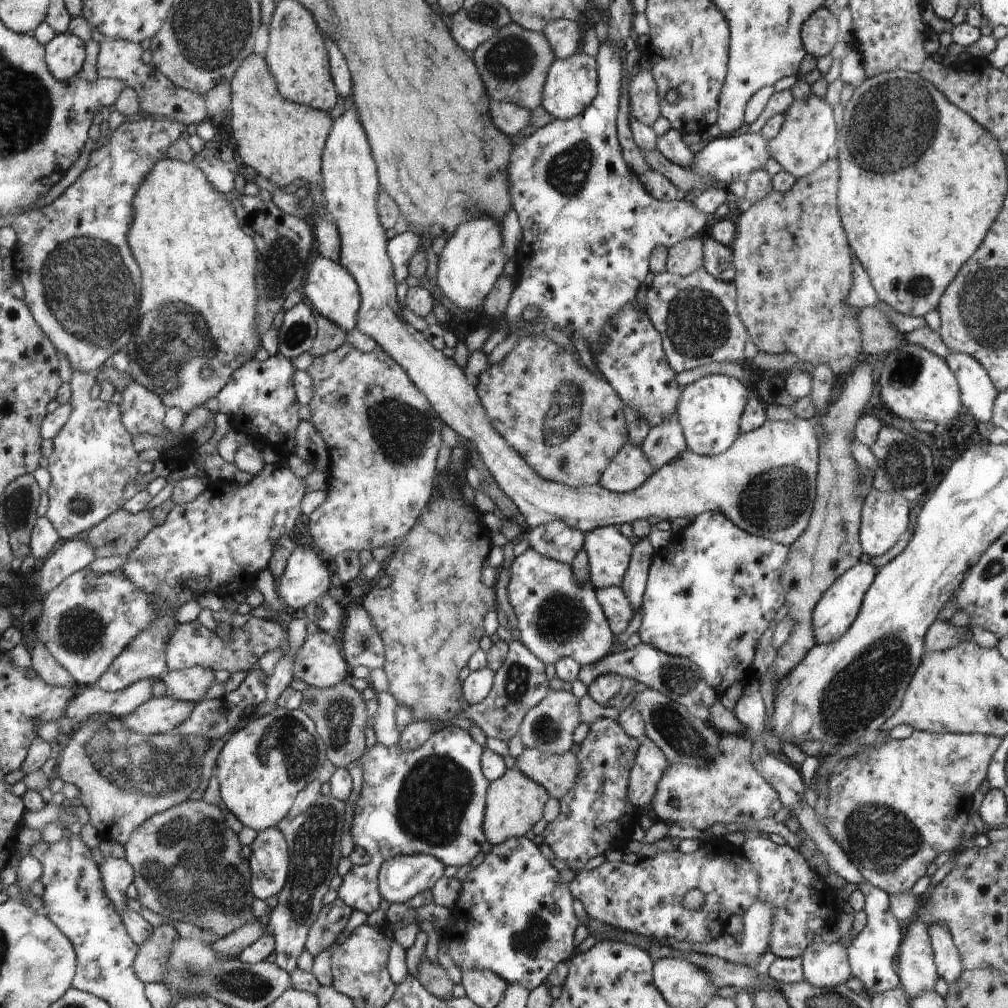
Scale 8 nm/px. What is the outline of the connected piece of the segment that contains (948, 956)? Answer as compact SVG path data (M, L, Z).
M930 924L929 935L932 937L934 964L937 973L950 985L962 974L961 956L953 943L950 932L944 924Z

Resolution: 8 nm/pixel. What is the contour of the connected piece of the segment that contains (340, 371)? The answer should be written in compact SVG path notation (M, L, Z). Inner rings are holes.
M348 342L340 345L336 350L327 352L322 356L314 358L312 364L306 369L306 372L313 380L313 396L309 406L311 409L310 424L314 426L316 432L320 434L324 440L327 452L329 454L330 471L327 474L326 500L323 504L314 510L310 517L310 532L316 546L326 552L328 556L342 555L342 552L358 552L361 550L371 550L380 548L396 538L404 538L413 530L414 524L418 523L421 515L424 513L426 504L432 498L432 490L434 490L434 482L436 482L436 460L438 460L438 448L442 446L442 438L440 438L440 430L442 430L442 422L438 418L438 413L434 412L433 405L426 400L426 395L410 380L409 374L394 357L386 353L380 346L376 346L370 354L362 354ZM344 398L345 402L341 403L340 399Z

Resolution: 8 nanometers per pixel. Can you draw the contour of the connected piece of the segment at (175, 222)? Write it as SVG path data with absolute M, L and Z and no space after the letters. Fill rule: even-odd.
M166 158L156 164L156 168L150 172L150 176L144 180L136 200L134 200L136 220L130 230L130 246L138 252L138 264L142 264L142 270L146 272L146 300L142 302L142 322L137 332L128 344L131 358L131 374L140 384L147 386L152 392L165 400L169 408L180 408L184 413L190 414L196 408L206 407L220 392L230 384L234 372L238 371L248 360L252 359L261 347L261 336L256 334L256 273L257 254L254 240L240 228L233 201L226 200L222 192L212 184L206 176L206 172L200 168L196 161L182 162Z

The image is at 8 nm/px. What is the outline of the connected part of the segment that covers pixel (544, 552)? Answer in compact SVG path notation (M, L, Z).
M553 520L540 527L533 527L527 536L530 548L537 550L544 557L572 564L572 560L583 551L585 533L570 528L562 520Z

